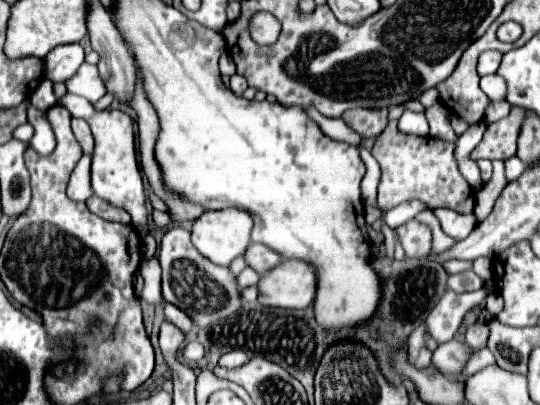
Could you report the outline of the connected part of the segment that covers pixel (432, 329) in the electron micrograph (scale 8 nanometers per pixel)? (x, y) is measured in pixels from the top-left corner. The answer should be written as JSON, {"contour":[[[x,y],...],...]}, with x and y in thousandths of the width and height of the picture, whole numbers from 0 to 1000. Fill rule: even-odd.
{"contour":[[[909,696],[898,701],[891,716],[869,721],[869,726],[843,726],[839,716],[828,716],[820,726],[820,736],[813,741],[813,751],[798,765],[798,775],[787,790],[791,825],[802,840],[809,840],[809,849],[831,844],[846,825],[846,815],[850,815],[850,805],[854,805],[857,780],[865,775],[865,765],[876,751],[898,746],[902,716],[913,716]]]}

